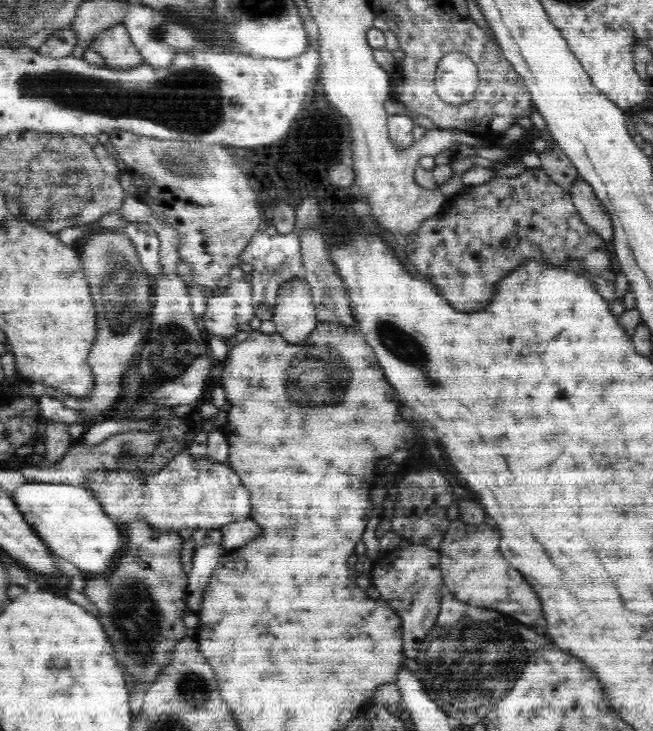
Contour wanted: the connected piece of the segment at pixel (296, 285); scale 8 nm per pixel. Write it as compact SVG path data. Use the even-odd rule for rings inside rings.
M302 277L284 282L275 305L272 320L277 333L288 344L302 344L318 322L310 285Z

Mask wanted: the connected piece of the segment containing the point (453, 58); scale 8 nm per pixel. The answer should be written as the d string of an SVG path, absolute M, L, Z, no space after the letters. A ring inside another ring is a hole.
M464 53L446 54L435 71L435 89L442 101L464 105L472 100L479 76L475 63Z

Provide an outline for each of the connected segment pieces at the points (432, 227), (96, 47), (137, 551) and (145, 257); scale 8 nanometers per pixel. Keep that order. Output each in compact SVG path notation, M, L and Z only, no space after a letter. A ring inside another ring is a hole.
M527 168L527 171L520 172L517 176L496 176L479 186L466 187L468 190L462 189L462 196L458 194L458 198L450 199L450 202L445 200L443 210L438 216L424 220L412 236L403 237L406 239L408 262L422 276L427 276L427 280L439 288L439 293L456 310L474 312L484 308L494 299L499 280L506 278L515 268L523 266L530 259L538 259L548 264L548 267L571 267L581 271L582 276L594 283L598 294L606 301L613 303L617 299L617 274L610 268L611 245L579 217L571 194L556 184L544 169ZM456 274L472 274L472 290L468 290L462 280L458 282L448 278Z
M124 24L101 30L100 34L88 44L88 48L100 54L107 67L114 70L127 71L145 64Z
M144 520L129 522L126 552L118 558L114 568L108 568L112 570L108 576L90 578L86 582L86 596L100 610L100 622L114 644L118 662L130 670L132 680L144 684L148 690L148 684L170 664L172 646L186 636L188 628L182 616L186 612L188 582L180 562L182 538L173 530L154 532Z
M130 221L122 230L134 243L136 253L138 253L142 266L149 274L150 279L152 281L156 280L162 272L157 232L148 223L140 221Z

